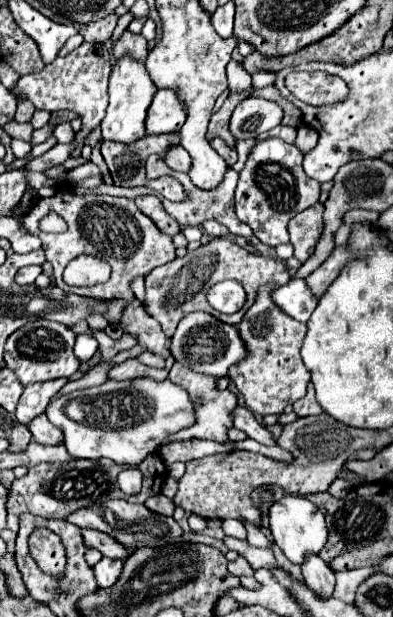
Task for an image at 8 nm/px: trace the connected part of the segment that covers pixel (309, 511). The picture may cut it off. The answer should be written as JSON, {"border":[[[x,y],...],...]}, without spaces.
{"border":[[[297,495],[283,497],[271,507],[269,521],[271,521],[271,533],[275,543],[281,547],[285,557],[295,565],[301,565],[307,555],[319,555],[319,551],[327,543],[325,515],[317,505],[313,505],[305,497],[297,497]]]}

